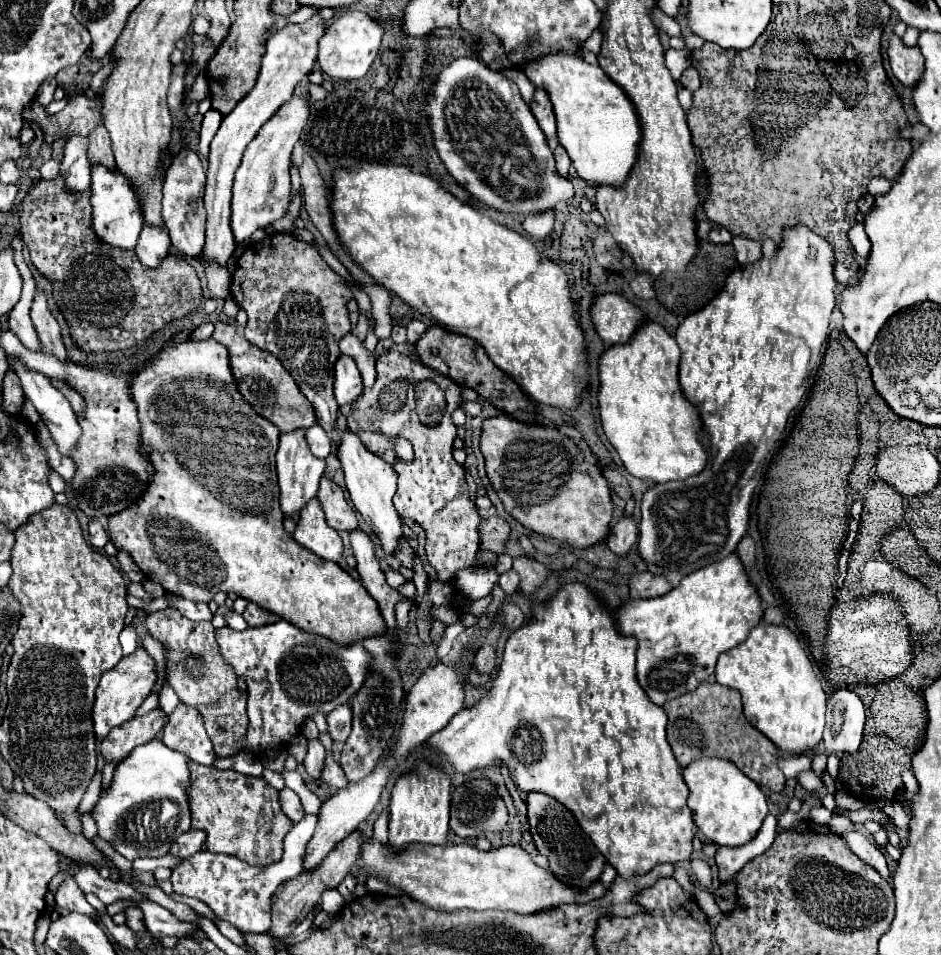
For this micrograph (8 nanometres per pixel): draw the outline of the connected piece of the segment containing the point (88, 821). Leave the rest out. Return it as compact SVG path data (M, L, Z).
M90 813L82 815L83 835L91 842L91 839L97 834L96 823Z

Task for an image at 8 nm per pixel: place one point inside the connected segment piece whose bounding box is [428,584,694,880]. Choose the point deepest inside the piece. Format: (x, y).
(566, 714)

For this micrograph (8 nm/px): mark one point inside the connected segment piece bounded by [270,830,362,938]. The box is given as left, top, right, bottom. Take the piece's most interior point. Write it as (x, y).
(294, 900)

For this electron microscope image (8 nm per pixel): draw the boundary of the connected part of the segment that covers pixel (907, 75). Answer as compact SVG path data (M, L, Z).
M892 36L888 44L888 58L890 68L896 80L900 80L904 86L914 86L916 80L924 72L924 56L918 46L906 46L900 36Z

